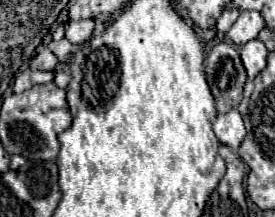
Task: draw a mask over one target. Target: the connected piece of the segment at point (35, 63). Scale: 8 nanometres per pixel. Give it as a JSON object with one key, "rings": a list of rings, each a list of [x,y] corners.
{"rings":[[[48,48],[42,50],[40,54],[36,54],[30,62],[32,70],[54,70],[56,66],[58,66],[58,58]]]}

